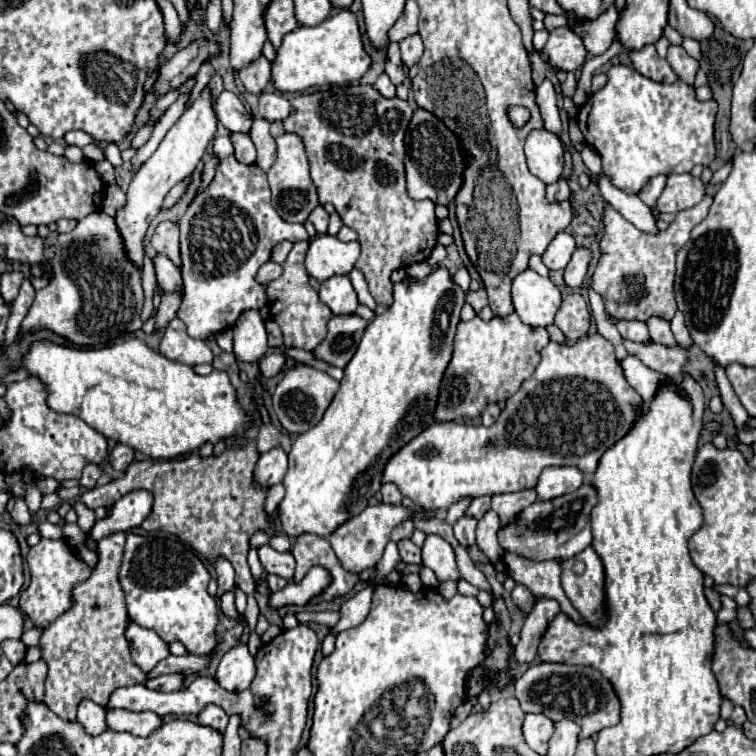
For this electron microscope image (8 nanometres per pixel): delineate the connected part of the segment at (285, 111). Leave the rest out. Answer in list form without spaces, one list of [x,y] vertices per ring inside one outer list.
[[[265,91],[259,97],[259,115],[267,121],[283,121],[291,113],[291,103],[277,91]]]

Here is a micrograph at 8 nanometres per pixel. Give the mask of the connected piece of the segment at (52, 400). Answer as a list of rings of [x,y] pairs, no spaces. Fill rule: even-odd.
[[[137,337],[99,349],[71,349],[47,339],[33,341],[23,355],[21,367],[43,381],[47,387],[47,405],[53,411],[77,415],[107,439],[125,443],[153,459],[173,459],[185,455],[187,451],[199,449],[207,441],[217,443],[223,437],[239,435],[243,433],[243,427],[253,421],[253,417],[237,405],[235,389],[231,387],[225,371],[213,369],[211,375],[201,377],[193,371],[193,367],[169,361]]]

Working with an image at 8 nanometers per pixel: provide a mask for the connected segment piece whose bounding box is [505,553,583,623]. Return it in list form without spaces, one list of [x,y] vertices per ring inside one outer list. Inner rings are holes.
[[[507,553],[505,555],[505,565],[507,565],[509,577],[513,577],[517,583],[523,583],[525,587],[529,587],[529,591],[537,599],[541,599],[541,597],[557,599],[561,603],[561,611],[569,619],[573,619],[575,623],[583,623],[581,615],[575,611],[575,607],[571,605],[571,601],[563,593],[563,587],[561,587],[561,565],[557,561],[537,563],[537,561],[523,559],[523,557]]]

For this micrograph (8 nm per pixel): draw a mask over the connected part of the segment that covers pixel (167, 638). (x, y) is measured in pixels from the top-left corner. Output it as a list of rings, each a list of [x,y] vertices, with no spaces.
[[[127,533],[119,581],[127,597],[129,619],[153,629],[165,643],[181,641],[185,649],[195,655],[209,653],[215,647],[215,627],[219,619],[217,599],[207,593],[211,575],[189,545],[173,539]]]

